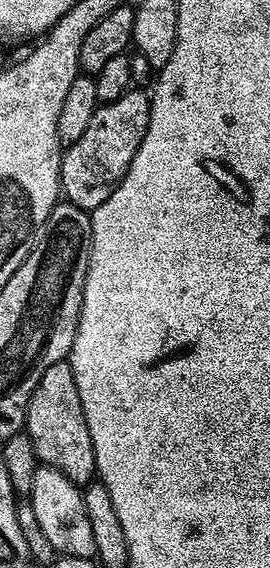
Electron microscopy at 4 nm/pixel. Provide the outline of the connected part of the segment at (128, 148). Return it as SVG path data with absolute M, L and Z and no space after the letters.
M130 90L119 98L98 103L79 142L68 145L61 154L61 190L68 203L92 210L107 202L127 174L143 142L143 134L147 134L151 118L150 99L148 91Z

